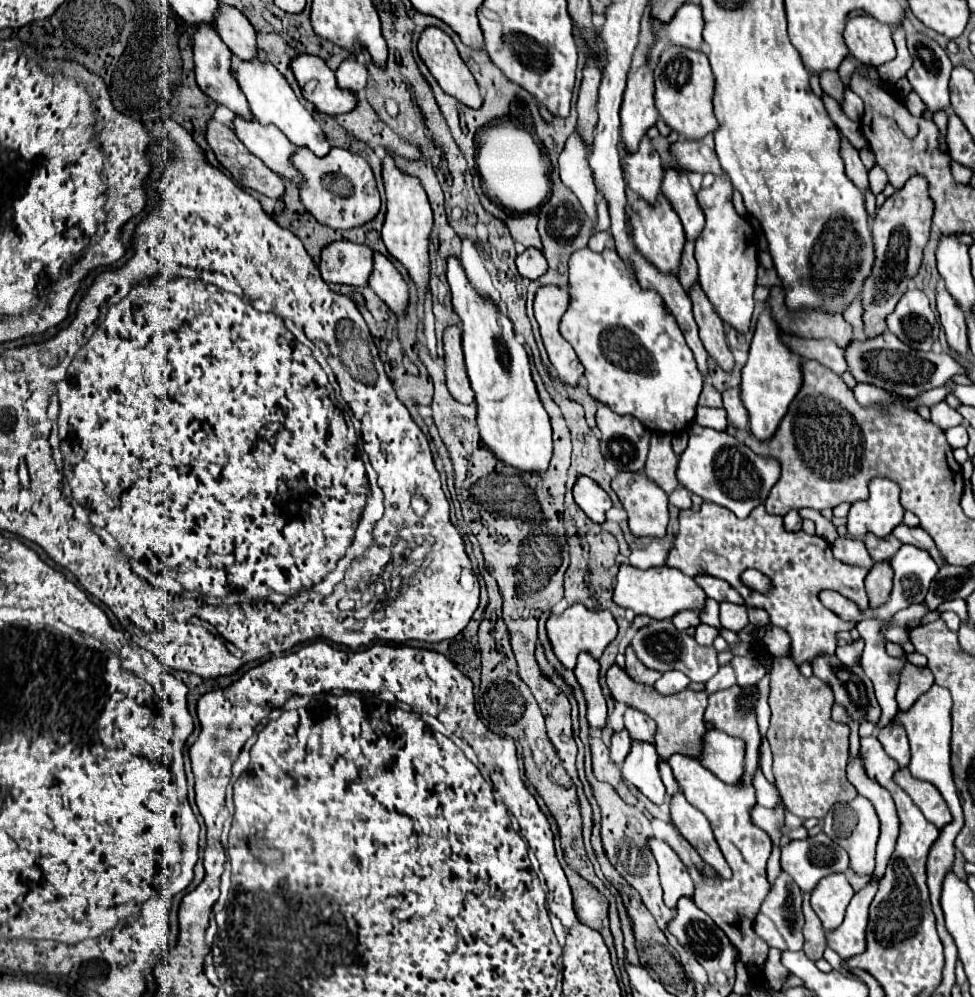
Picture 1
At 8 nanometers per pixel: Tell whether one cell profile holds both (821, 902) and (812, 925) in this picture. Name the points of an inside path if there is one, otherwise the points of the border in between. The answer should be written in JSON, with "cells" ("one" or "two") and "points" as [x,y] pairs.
{"cells":"two","points":[[808,894],[810,904],[812,905],[814,912],[816,912],[816,914],[818,915],[818,918],[821,920],[822,926],[824,927],[825,931]]}

